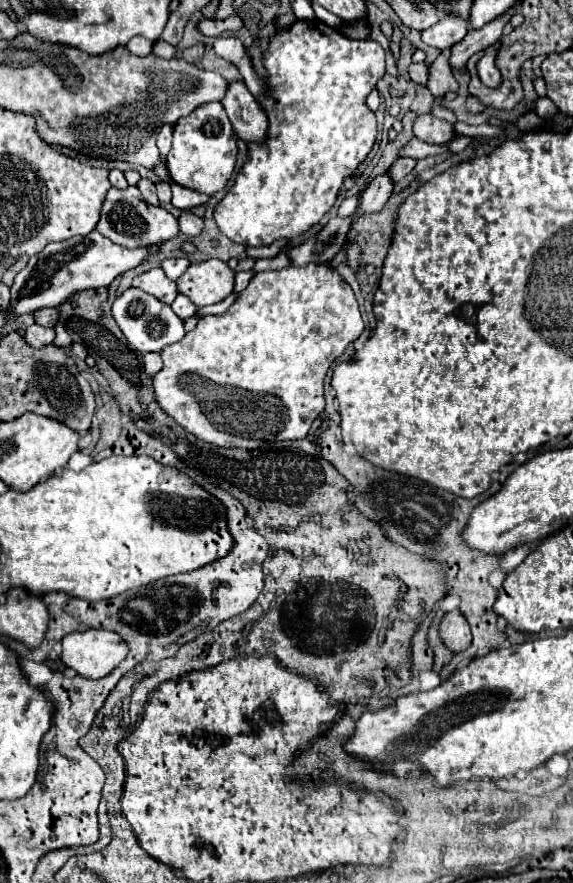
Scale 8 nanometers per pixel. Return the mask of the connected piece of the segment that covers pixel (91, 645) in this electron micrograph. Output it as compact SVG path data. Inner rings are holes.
M109 630L73 632L67 634L61 644L61 662L85 678L103 678L127 654L121 636Z

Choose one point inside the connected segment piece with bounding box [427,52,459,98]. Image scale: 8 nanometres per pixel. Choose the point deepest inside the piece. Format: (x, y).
(442, 81)

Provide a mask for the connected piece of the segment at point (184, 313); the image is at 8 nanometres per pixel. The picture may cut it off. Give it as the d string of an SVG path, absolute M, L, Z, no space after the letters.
M179 294L177 298L175 298L175 302L171 304L171 308L173 308L173 312L179 316L179 318L189 318L189 316L193 316L195 312L197 312L197 306L187 298L187 296L183 296L183 294Z

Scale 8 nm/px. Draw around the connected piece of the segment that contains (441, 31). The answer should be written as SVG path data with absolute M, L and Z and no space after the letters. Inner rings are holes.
M449 14L449 16L443 16L435 26L427 28L425 32L421 32L421 40L425 44L429 44L429 46L445 50L445 48L451 48L453 44L457 44L459 40L463 40L467 30L469 30L467 20L453 18Z

